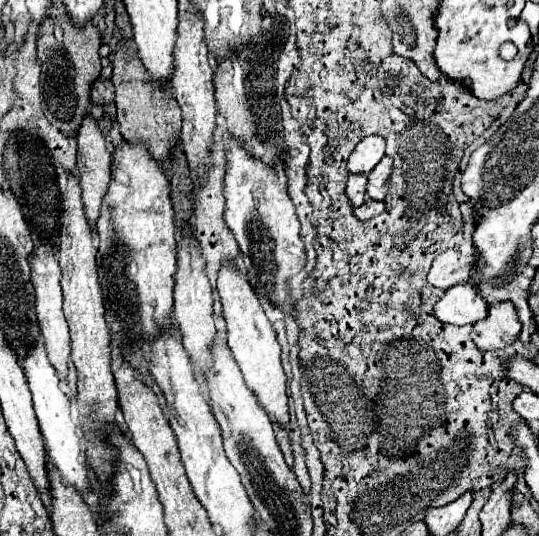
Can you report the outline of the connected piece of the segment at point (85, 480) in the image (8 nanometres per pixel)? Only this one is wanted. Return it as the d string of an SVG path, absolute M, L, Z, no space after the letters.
M36 342L28 354L20 360L20 366L24 370L24 376L28 380L32 398L34 398L34 410L38 416L38 424L40 424L40 432L44 436L44 444L48 450L48 458L50 462L58 468L58 472L64 478L64 484L74 486L80 494L90 492L90 478L88 478L88 468L82 464L82 430L78 430L78 426L72 422L70 416L70 400L68 396L62 392L60 388L60 380L56 378L56 372L52 368L52 364L46 358L46 350L42 342Z

